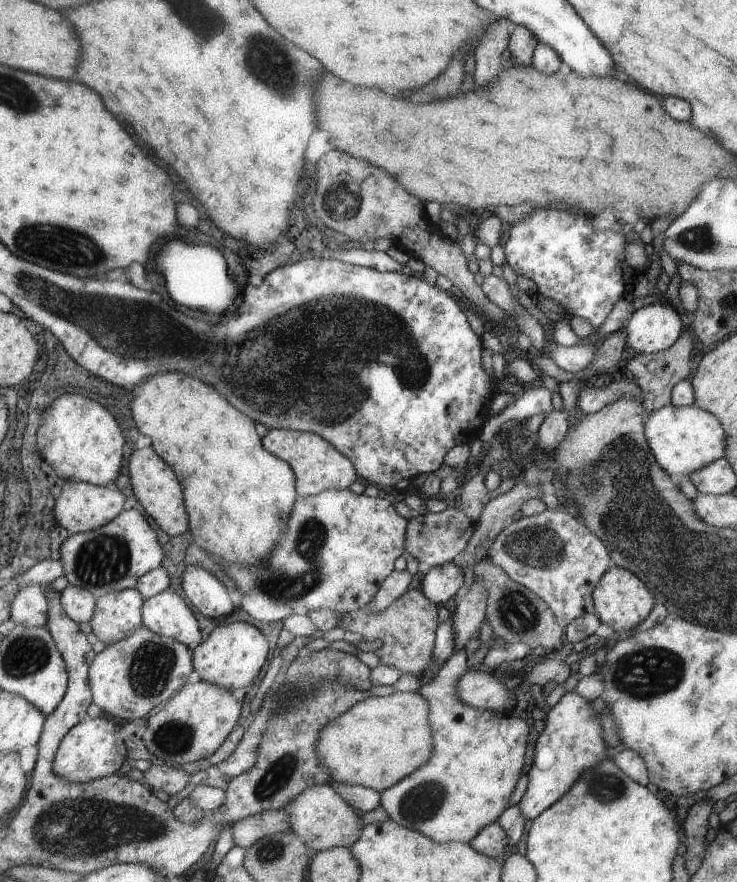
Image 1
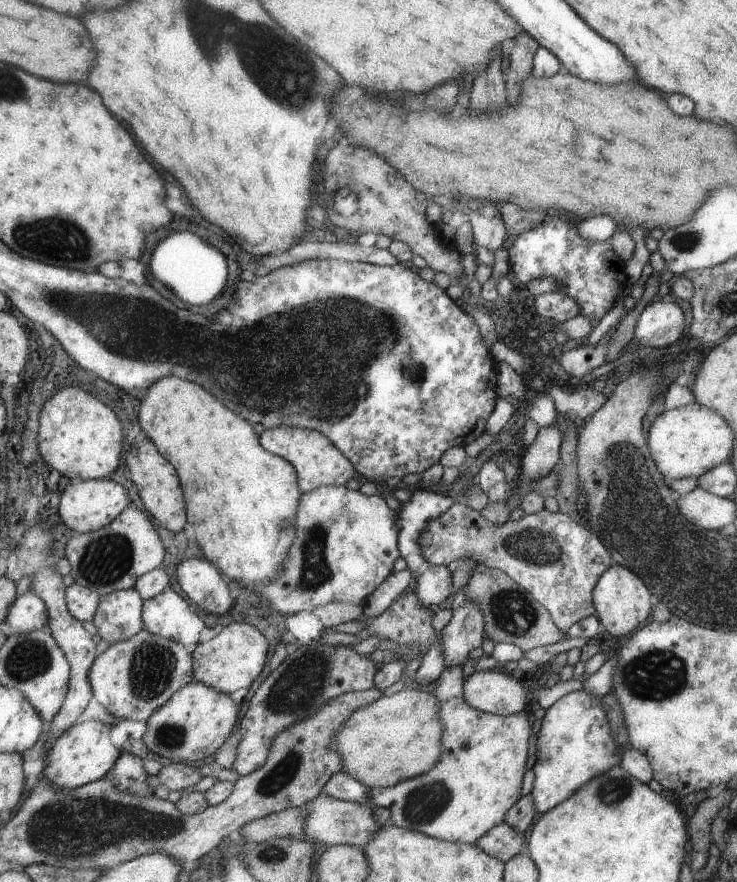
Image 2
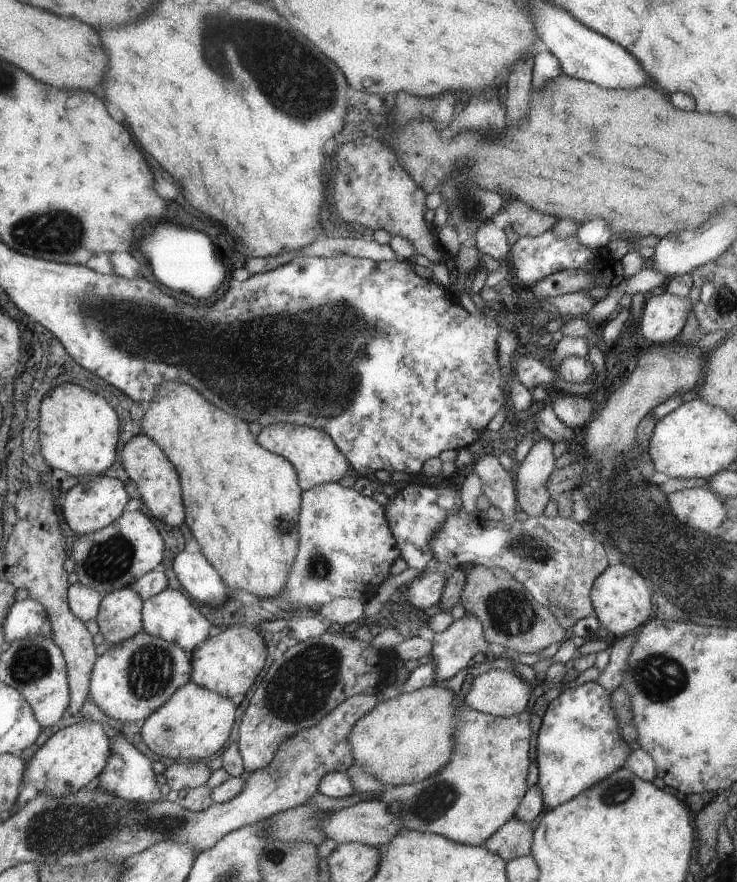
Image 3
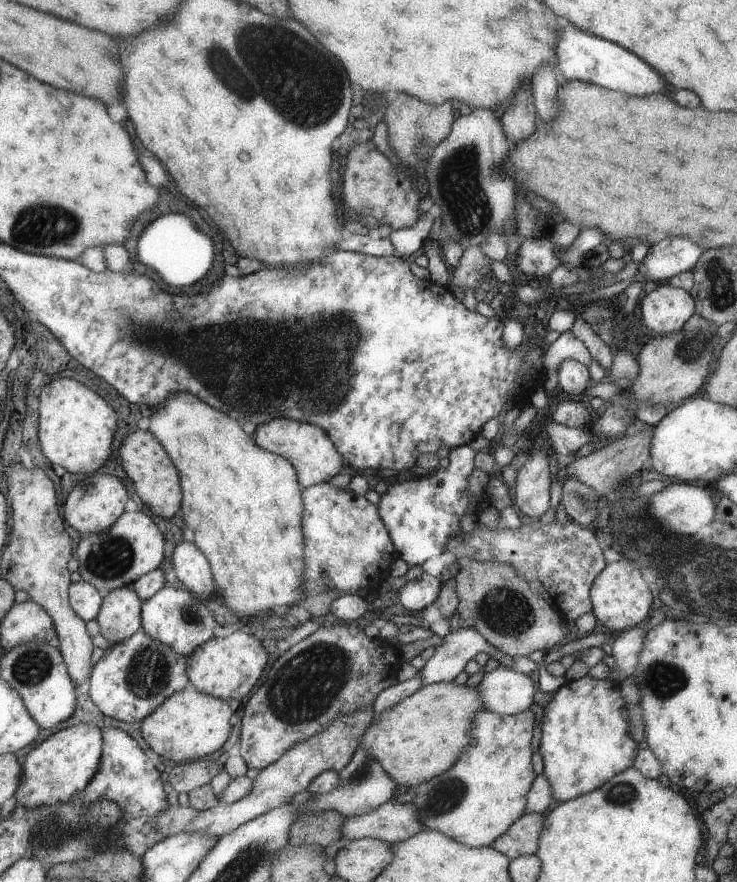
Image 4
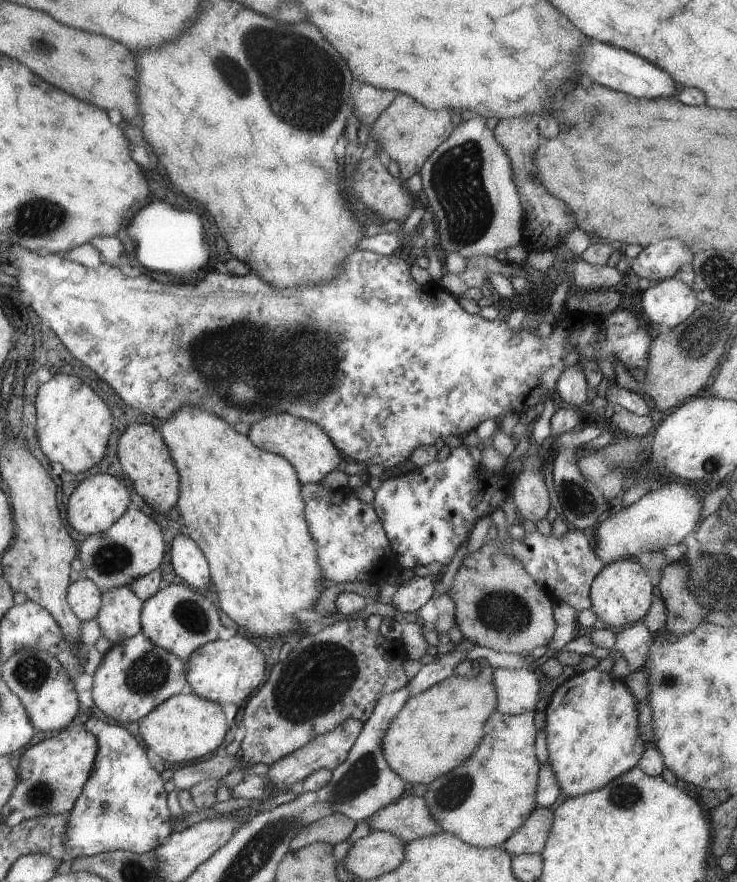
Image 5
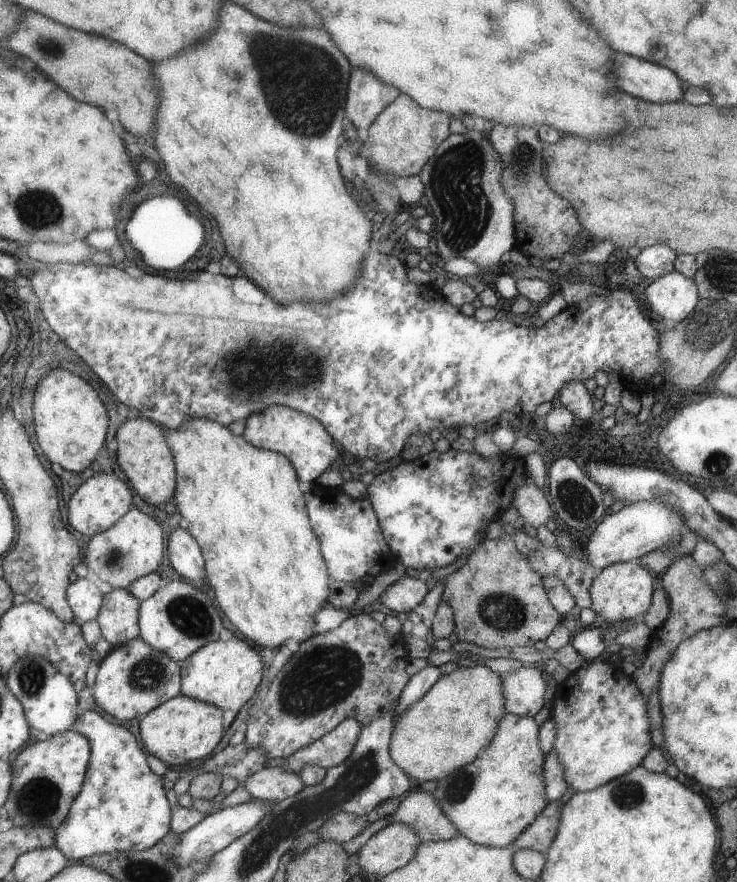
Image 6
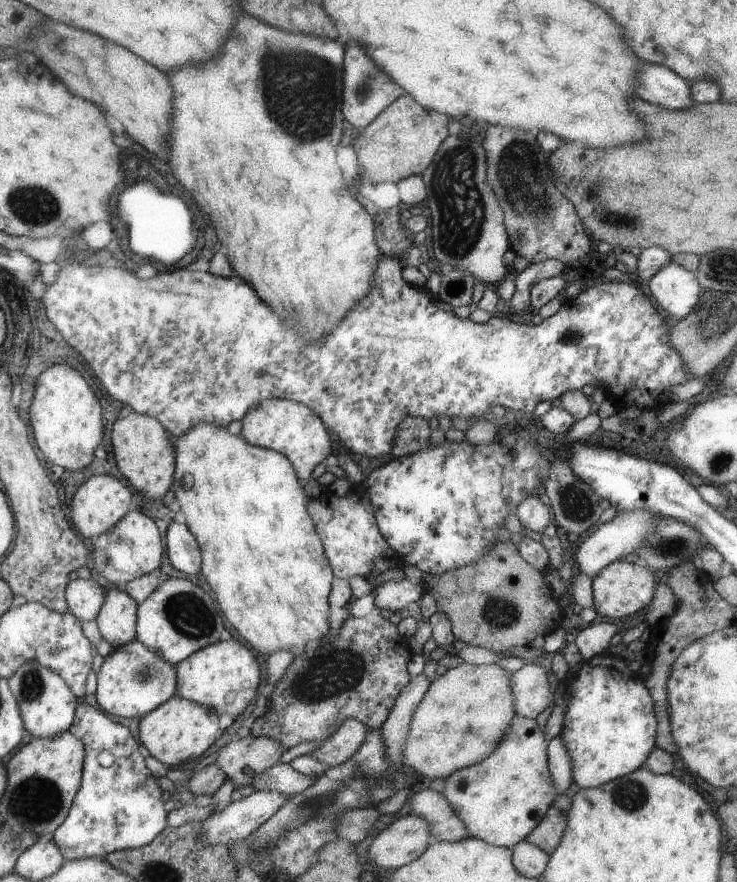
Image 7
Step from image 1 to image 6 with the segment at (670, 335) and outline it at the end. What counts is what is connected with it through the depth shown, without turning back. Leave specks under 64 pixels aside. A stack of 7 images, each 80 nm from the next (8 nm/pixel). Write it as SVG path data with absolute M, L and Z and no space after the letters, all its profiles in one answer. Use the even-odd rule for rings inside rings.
M675 270L647 281L644 286L642 295L649 310L665 320L679 323L696 308L699 300L695 280Z

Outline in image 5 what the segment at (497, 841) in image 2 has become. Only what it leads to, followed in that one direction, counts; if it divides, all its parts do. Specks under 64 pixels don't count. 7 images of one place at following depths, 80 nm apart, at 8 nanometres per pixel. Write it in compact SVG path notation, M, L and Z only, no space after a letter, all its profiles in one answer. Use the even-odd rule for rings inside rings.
M537 807L528 820L509 836L499 848L511 856L537 853L544 850L554 820L554 812L549 807Z

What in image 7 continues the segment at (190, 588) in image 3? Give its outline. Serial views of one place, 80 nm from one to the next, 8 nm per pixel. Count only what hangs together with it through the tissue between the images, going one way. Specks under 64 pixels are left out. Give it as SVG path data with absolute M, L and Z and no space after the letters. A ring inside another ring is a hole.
M173 521L169 525L166 531L166 550L169 550L171 564L177 570L190 576L201 572L203 554L197 544L197 538L193 536L185 521L182 523Z

